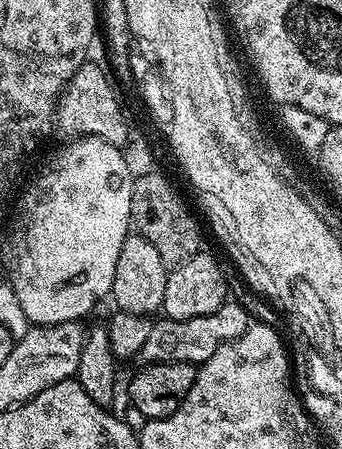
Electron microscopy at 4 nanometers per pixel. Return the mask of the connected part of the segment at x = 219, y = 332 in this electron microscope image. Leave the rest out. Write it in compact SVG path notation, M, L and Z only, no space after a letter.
M227 301L215 313L207 313L207 317L191 317L190 319L158 318L153 324L151 334L139 356L142 364L151 363L192 363L200 365L227 341L235 341L235 337L243 337L251 322L249 311L241 303Z

